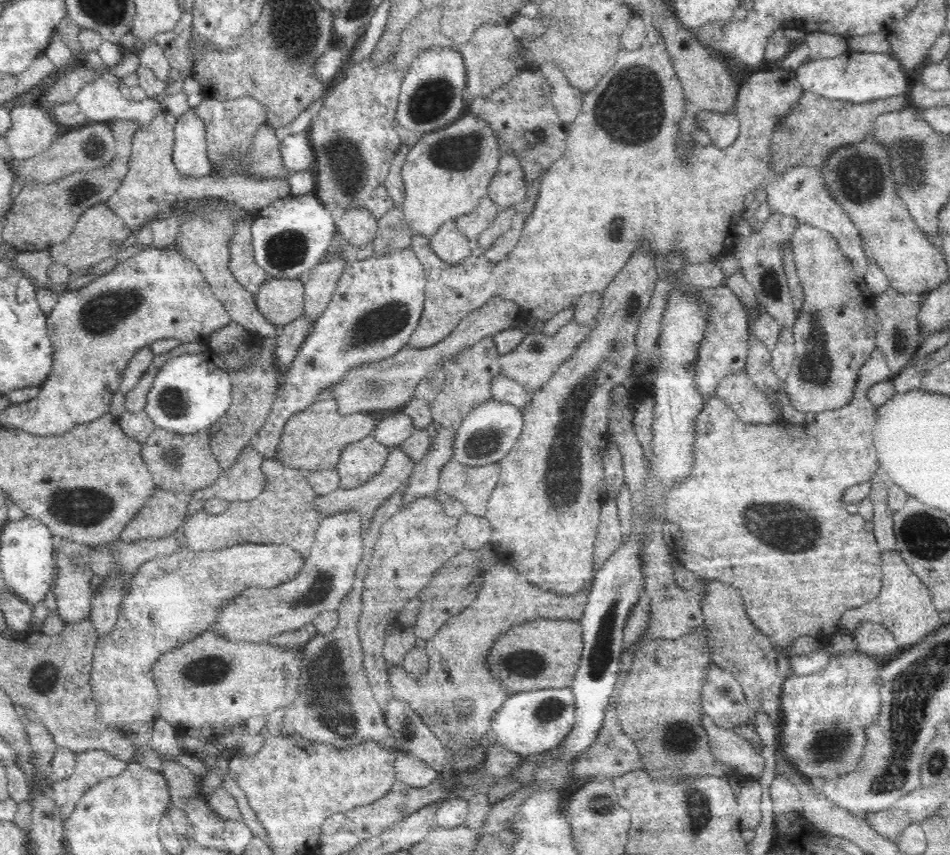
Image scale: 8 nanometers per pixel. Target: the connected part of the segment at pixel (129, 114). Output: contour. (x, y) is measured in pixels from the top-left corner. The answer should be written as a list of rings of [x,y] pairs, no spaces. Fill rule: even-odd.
[[[90,51],[82,57],[83,63],[93,70],[97,77],[83,86],[76,95],[75,102],[79,105],[80,112],[84,113],[89,123],[100,123],[109,125],[112,121],[138,121],[139,127],[149,125],[151,120],[160,112],[161,103],[157,99],[146,99],[140,102],[128,101],[120,93],[118,85],[121,82],[118,76],[110,71],[104,64],[98,51]]]

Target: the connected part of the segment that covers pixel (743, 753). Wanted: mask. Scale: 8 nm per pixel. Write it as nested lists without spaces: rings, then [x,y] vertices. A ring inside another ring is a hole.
[[[703,710],[700,714],[704,716],[702,725],[706,726],[704,729],[708,732],[708,743],[715,759],[727,764],[736,773],[759,778],[764,772],[764,758],[752,741],[716,726]]]

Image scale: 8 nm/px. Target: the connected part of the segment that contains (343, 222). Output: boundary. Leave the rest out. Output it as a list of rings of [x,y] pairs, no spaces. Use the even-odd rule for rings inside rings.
[[[366,208],[345,210],[337,223],[337,232],[348,241],[353,251],[374,240],[378,219]]]

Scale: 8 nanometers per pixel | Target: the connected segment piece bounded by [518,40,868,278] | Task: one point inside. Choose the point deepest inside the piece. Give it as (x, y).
(614, 181)

